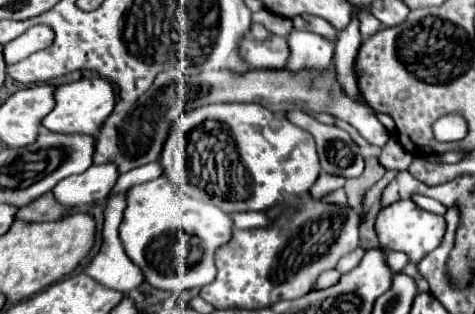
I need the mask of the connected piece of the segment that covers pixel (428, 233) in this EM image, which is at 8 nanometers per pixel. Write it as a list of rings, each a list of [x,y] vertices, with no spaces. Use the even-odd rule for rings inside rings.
[[[398,200],[388,208],[380,210],[376,218],[376,236],[380,246],[404,252],[408,260],[414,264],[418,264],[426,254],[430,254],[436,246],[440,246],[444,230],[446,230],[446,222],[442,216],[420,210],[412,200]]]

